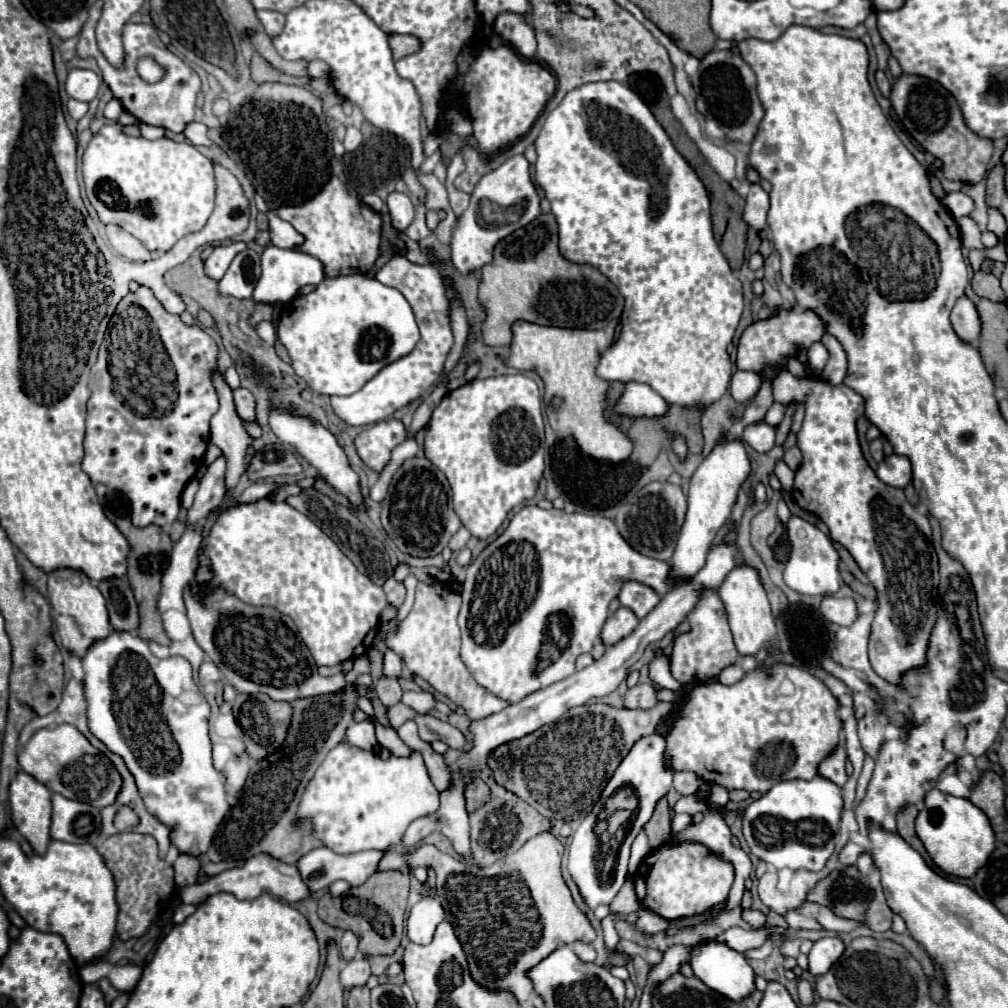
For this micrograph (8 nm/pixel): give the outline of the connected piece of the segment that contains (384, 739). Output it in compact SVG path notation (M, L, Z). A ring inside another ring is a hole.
M375 720L375 734L377 734L379 744L385 746L393 756L409 756L409 754L411 754L409 746L405 746L405 744L401 742L401 738L397 736L397 732L395 732L393 728L389 728L389 726L379 724L377 720Z

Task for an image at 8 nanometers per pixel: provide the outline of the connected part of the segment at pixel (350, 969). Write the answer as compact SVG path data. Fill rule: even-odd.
M357 954L351 962L345 964L345 968L341 970L341 984L345 990L353 990L357 986L365 986L367 980L371 976L369 970L369 960L363 954Z

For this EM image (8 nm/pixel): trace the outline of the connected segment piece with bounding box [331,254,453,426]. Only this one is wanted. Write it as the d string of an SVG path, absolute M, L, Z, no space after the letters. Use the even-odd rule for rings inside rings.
M395 254L391 260L387 260L387 264L377 272L375 278L385 286L391 284L407 298L407 302L411 304L411 308L415 312L421 340L417 342L417 346L411 354L385 366L359 392L355 392L351 396L331 396L333 412L337 414L337 418L341 418L349 426L369 426L369 424L387 420L393 416L395 410L407 406L409 402L413 402L421 394L425 394L439 378L443 362L453 344L445 288L443 288L439 272L433 266L419 266L419 264L409 262L405 256Z

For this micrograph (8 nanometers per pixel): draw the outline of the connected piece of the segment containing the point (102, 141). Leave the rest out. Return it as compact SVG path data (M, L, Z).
M121 124L103 126L89 142L83 154L83 184L91 206L103 224L117 224L133 234L141 244L155 250L171 250L177 240L189 232L197 232L207 224L215 202L213 164L189 142L173 142L169 138L145 140L121 132Z

